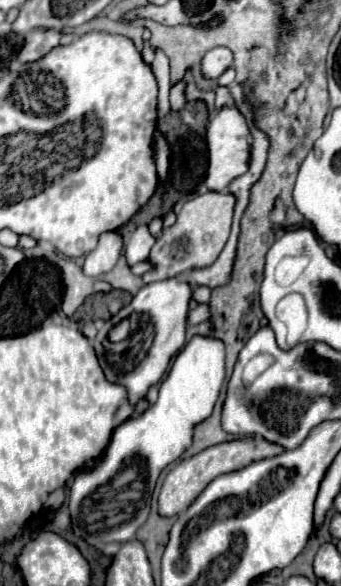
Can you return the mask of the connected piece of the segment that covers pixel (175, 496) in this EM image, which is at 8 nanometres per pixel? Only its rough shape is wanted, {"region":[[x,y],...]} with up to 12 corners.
{"region":[[263,438],[215,444],[165,478],[159,514],[175,516],[221,474],[279,456]]}

